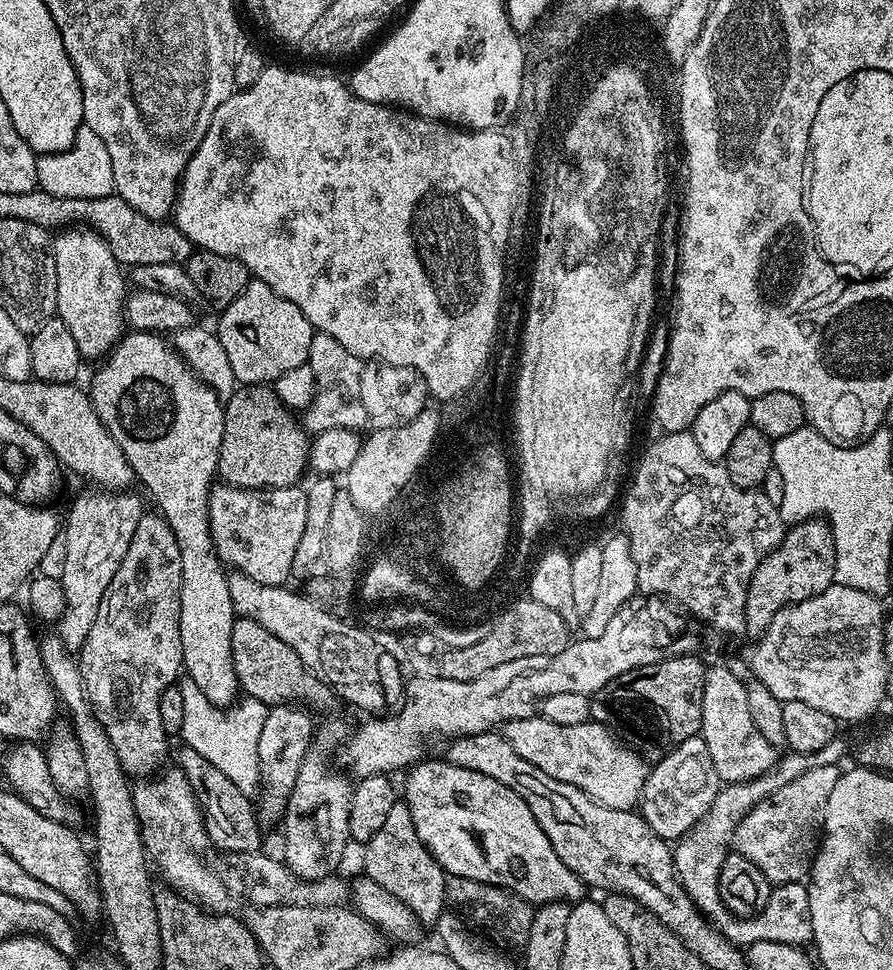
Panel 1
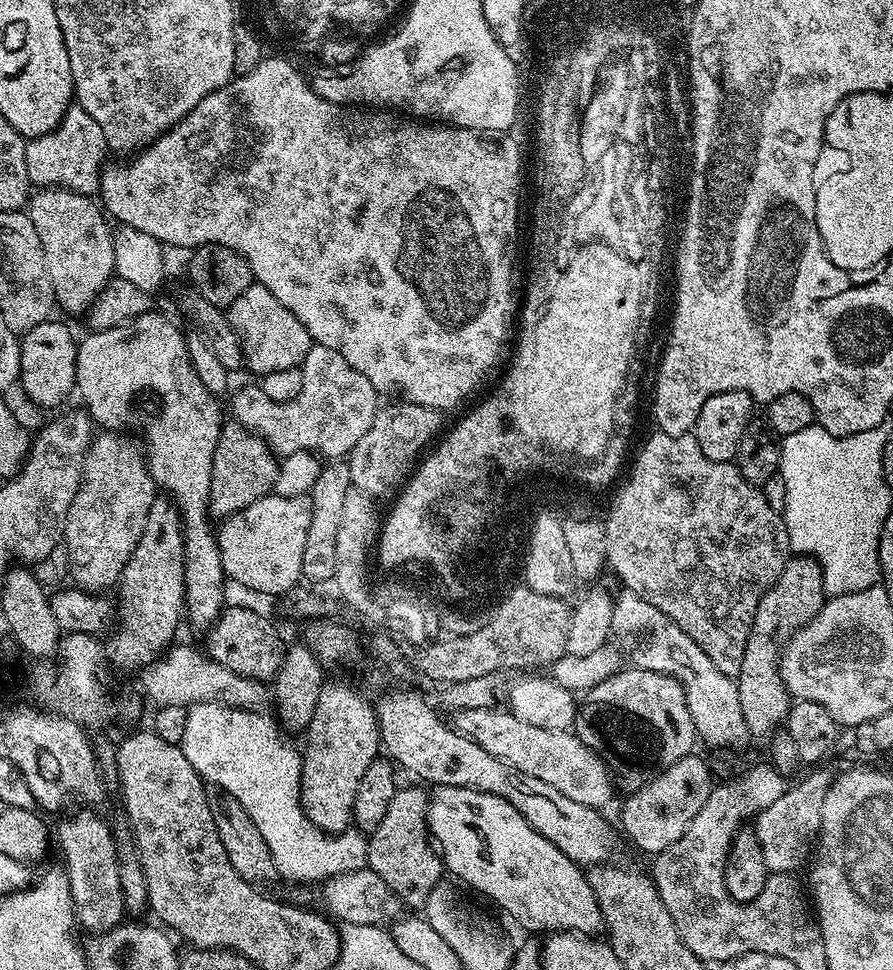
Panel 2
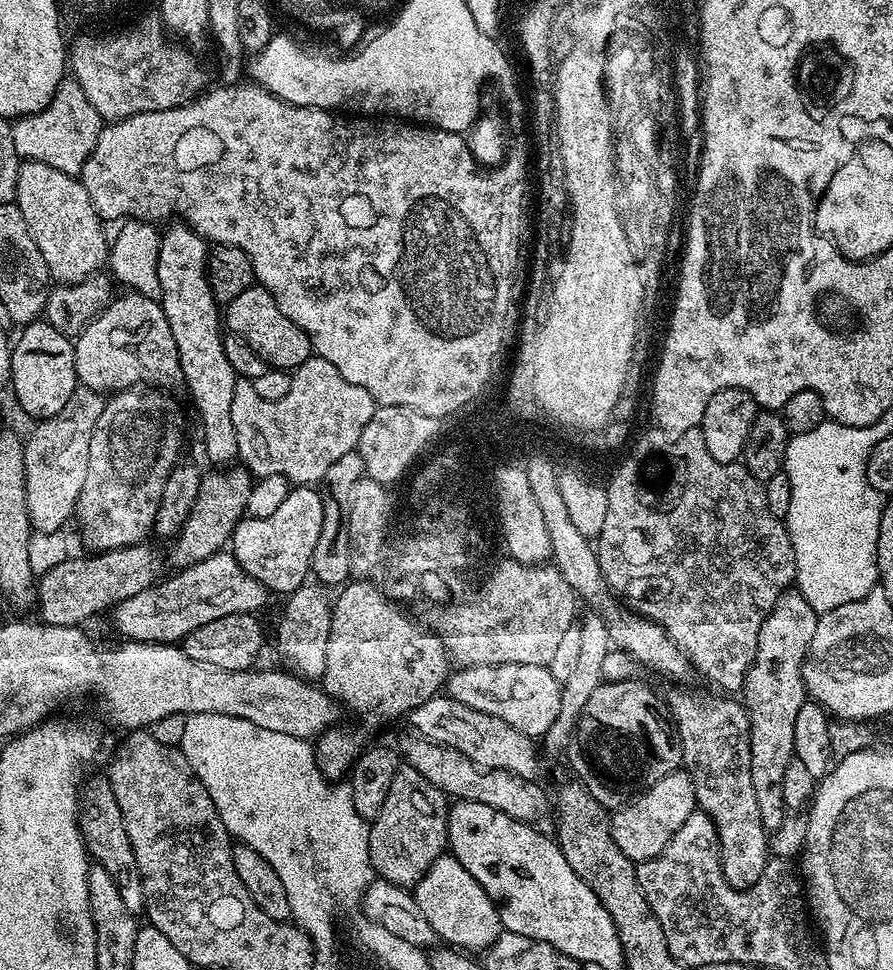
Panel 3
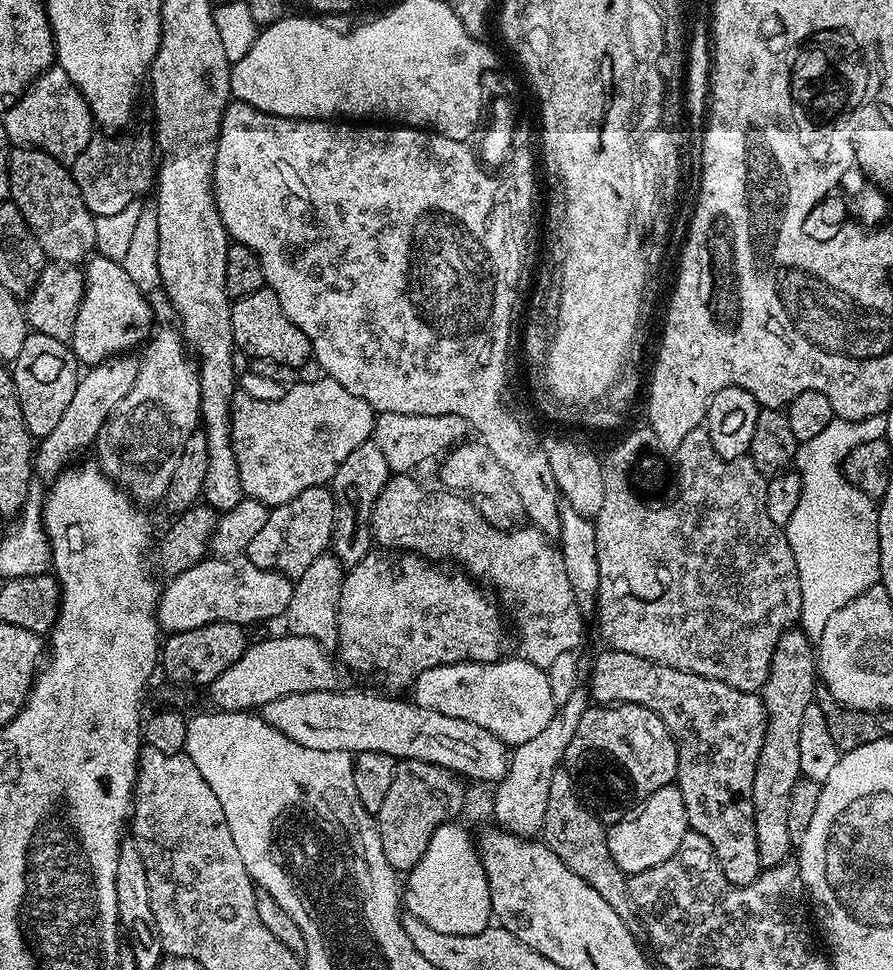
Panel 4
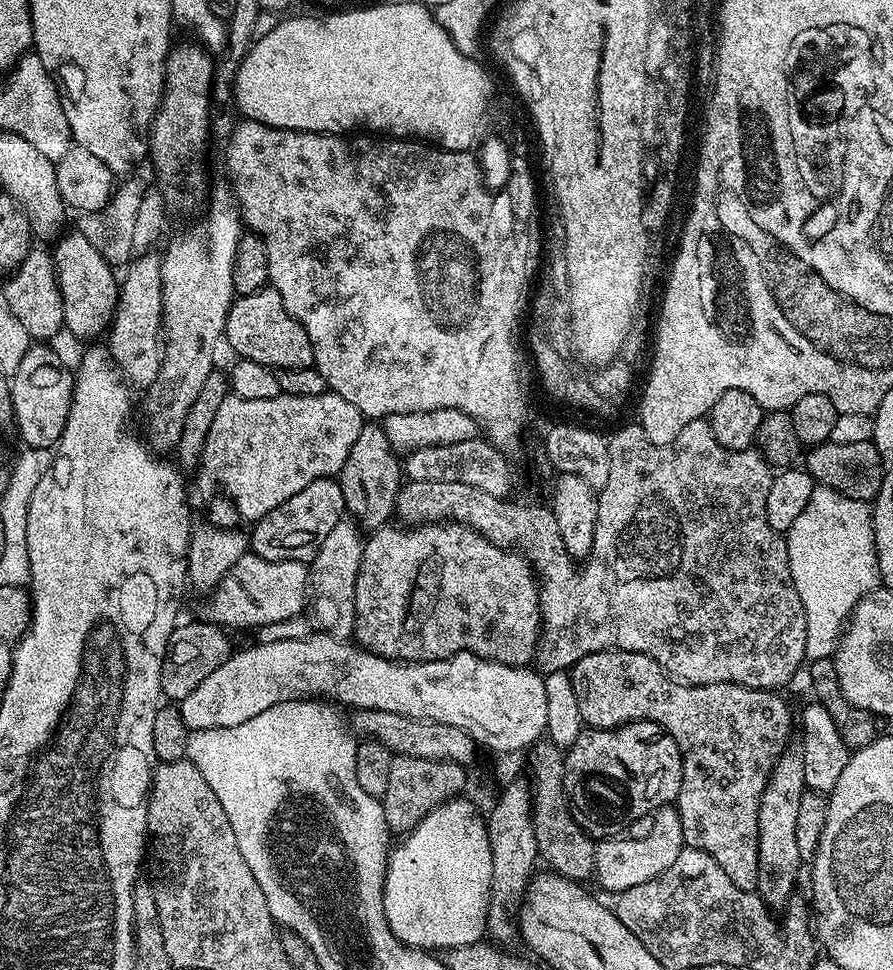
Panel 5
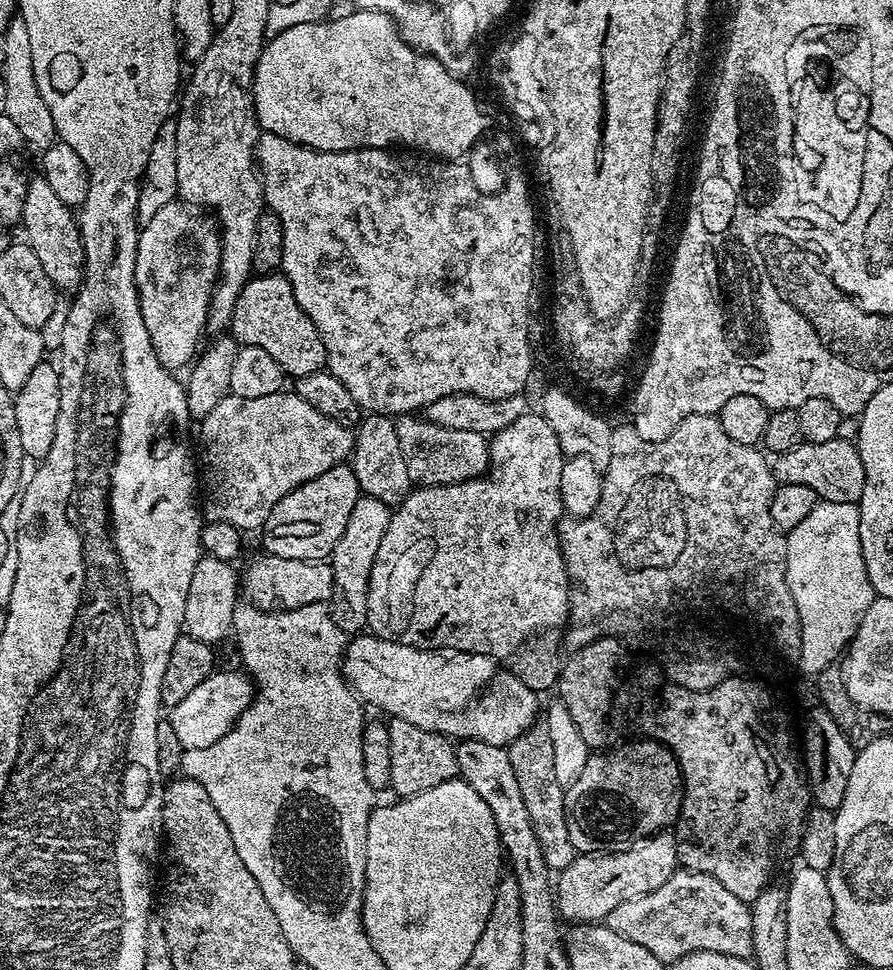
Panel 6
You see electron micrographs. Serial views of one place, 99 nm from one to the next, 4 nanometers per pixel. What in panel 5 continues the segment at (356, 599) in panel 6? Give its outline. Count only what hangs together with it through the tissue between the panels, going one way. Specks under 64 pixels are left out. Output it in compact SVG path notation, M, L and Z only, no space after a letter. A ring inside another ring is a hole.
M345 518L326 534L326 542L310 561L310 612L311 619L316 619L315 627L339 640L348 640L356 630L356 607L354 594L358 586L358 570L362 566L365 537L355 520Z

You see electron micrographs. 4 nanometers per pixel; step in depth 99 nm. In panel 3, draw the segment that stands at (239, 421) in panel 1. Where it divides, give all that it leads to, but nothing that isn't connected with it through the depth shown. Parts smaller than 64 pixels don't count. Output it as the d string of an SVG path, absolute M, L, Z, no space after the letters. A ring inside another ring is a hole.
M243 466L208 471L212 472L205 471L201 475L198 498L194 498L194 506L190 506L184 529L171 541L168 560L173 564L173 569L189 568L221 551L231 541L232 531L245 519L247 498L254 483L252 473Z

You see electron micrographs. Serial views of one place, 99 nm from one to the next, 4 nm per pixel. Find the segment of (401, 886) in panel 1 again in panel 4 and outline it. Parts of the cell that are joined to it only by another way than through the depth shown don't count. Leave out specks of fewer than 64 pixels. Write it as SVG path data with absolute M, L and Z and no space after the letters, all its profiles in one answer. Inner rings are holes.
M401 760L394 770L394 782L390 782L390 790L383 800L382 806L374 813L376 829L382 838L382 854L386 854L386 862L398 874L407 874L420 861L422 854L426 854L426 846L430 846L430 838L434 838L434 830L438 826L449 823L464 808L464 788L461 777L430 762L421 760Z

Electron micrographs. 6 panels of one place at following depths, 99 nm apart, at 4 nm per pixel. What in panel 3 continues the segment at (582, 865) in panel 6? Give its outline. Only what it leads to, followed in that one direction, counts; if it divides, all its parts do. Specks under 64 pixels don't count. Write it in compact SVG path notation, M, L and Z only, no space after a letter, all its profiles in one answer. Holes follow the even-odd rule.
M671 772L666 774L666 778L654 782L654 786L645 788L635 800L611 813L612 837L626 858L634 862L649 860L662 851L670 838L674 838L678 826L682 826L682 822L686 822L686 818L690 818L697 808L694 782L687 772Z

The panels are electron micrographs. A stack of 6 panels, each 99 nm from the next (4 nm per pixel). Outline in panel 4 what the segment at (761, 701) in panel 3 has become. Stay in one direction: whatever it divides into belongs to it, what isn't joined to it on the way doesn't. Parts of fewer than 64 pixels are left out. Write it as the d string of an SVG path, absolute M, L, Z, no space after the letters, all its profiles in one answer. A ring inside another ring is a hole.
M805 632L782 633L774 646L768 677L762 689L764 709L768 715L766 738L754 770L754 834L758 838L761 869L780 864L794 848L789 833L790 792L802 779L798 762L798 738L802 734L802 714L814 702L818 687L816 649Z

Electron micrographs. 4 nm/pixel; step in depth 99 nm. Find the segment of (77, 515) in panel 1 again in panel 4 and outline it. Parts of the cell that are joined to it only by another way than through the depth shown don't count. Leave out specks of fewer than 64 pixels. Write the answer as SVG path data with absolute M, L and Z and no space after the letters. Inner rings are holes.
M157 327L143 345L143 352L144 356L139 357L138 378L130 394L126 394L126 398L122 398L122 402L114 406L96 436L94 460L105 476L115 482L117 488L123 488L137 504L149 506L155 500L156 503L163 501L170 486L170 478L174 478L174 469L178 467L178 458L182 458L182 446L186 446L186 438L190 438L190 434L197 431L200 424L200 374L183 336L175 327Z

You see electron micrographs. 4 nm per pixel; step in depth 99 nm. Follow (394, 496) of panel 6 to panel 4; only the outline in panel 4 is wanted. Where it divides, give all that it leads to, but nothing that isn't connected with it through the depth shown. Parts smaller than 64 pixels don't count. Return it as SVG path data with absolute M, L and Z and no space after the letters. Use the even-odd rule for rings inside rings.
M376 441L362 442L346 457L346 462L338 466L332 476L330 487L334 498L334 528L332 530L331 555L335 556L345 569L353 568L370 551L370 521L372 507L382 494L386 482L390 479L390 469L386 458L378 450Z

